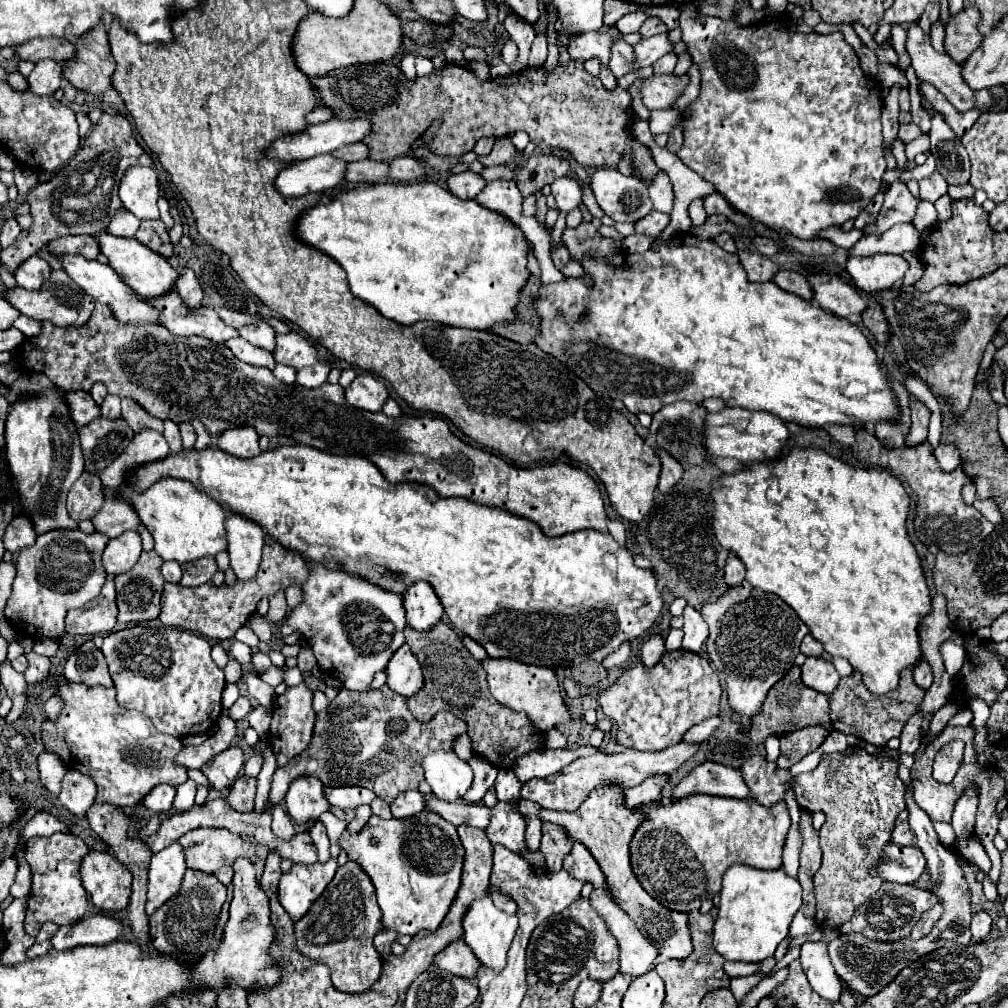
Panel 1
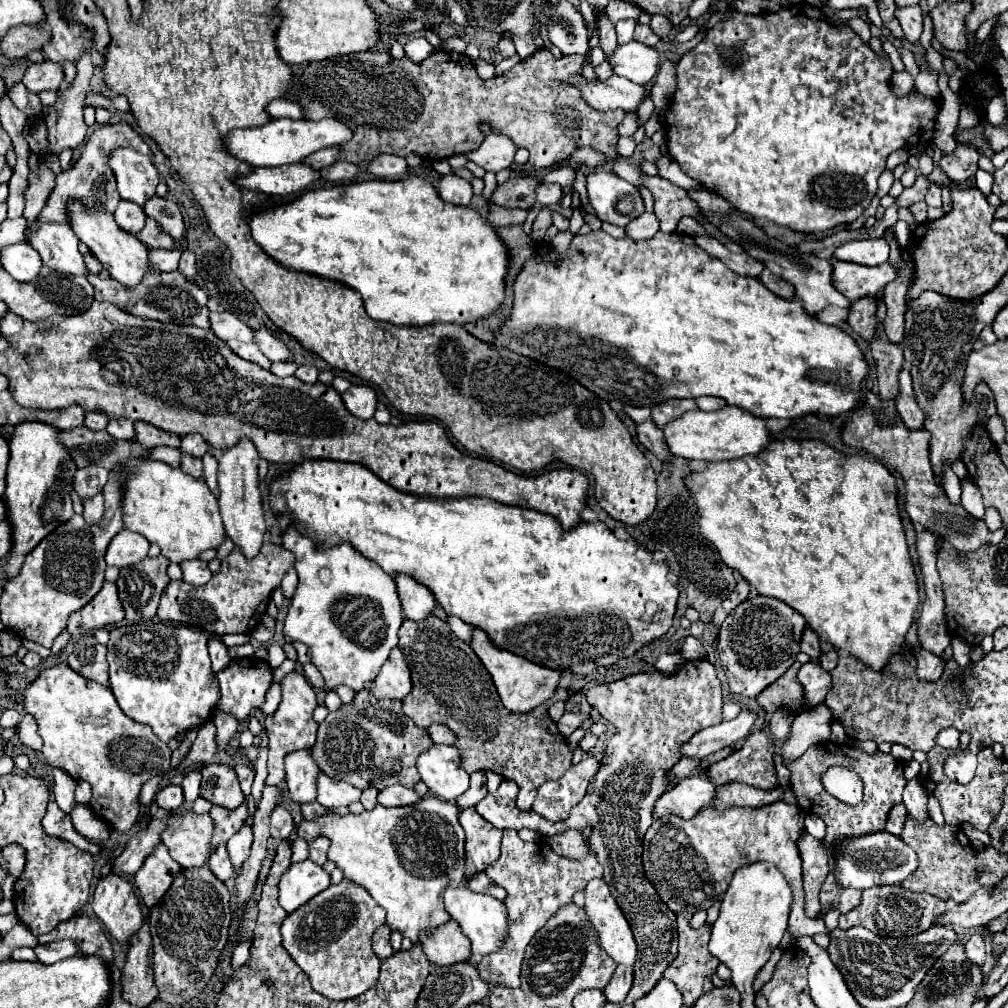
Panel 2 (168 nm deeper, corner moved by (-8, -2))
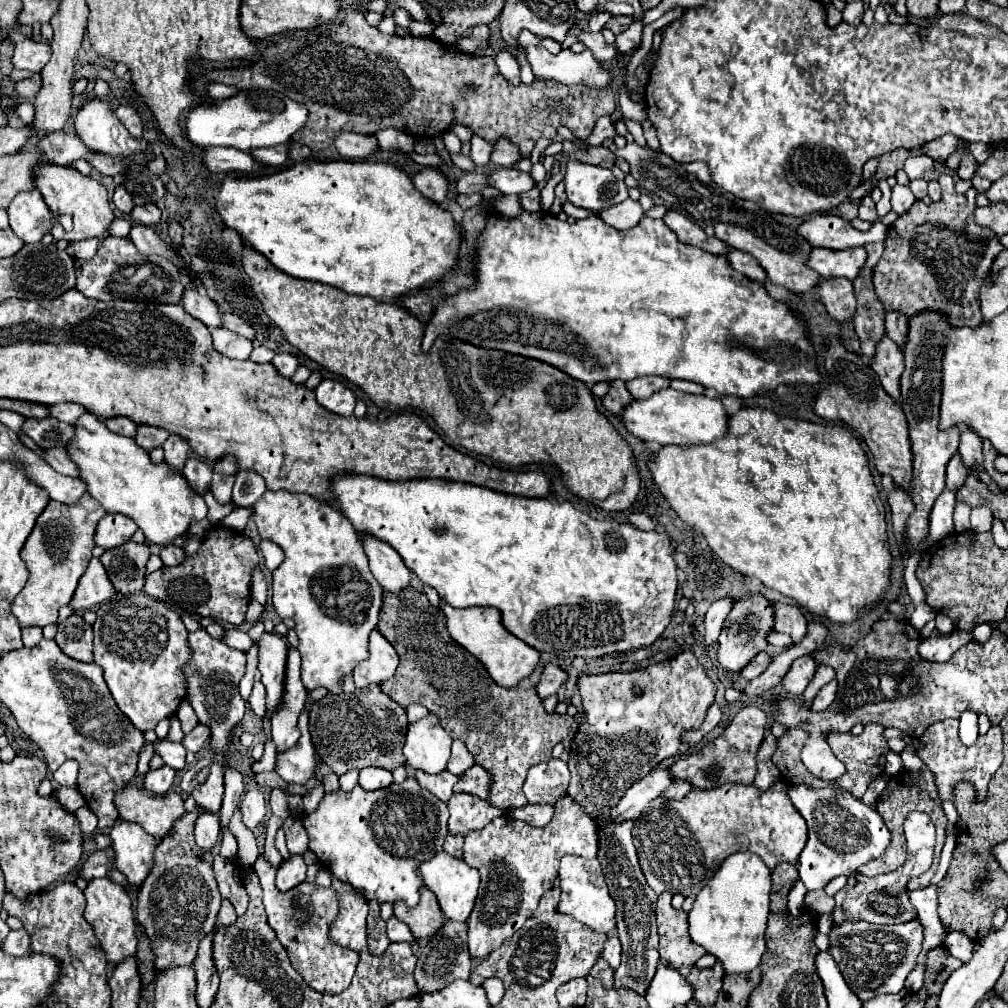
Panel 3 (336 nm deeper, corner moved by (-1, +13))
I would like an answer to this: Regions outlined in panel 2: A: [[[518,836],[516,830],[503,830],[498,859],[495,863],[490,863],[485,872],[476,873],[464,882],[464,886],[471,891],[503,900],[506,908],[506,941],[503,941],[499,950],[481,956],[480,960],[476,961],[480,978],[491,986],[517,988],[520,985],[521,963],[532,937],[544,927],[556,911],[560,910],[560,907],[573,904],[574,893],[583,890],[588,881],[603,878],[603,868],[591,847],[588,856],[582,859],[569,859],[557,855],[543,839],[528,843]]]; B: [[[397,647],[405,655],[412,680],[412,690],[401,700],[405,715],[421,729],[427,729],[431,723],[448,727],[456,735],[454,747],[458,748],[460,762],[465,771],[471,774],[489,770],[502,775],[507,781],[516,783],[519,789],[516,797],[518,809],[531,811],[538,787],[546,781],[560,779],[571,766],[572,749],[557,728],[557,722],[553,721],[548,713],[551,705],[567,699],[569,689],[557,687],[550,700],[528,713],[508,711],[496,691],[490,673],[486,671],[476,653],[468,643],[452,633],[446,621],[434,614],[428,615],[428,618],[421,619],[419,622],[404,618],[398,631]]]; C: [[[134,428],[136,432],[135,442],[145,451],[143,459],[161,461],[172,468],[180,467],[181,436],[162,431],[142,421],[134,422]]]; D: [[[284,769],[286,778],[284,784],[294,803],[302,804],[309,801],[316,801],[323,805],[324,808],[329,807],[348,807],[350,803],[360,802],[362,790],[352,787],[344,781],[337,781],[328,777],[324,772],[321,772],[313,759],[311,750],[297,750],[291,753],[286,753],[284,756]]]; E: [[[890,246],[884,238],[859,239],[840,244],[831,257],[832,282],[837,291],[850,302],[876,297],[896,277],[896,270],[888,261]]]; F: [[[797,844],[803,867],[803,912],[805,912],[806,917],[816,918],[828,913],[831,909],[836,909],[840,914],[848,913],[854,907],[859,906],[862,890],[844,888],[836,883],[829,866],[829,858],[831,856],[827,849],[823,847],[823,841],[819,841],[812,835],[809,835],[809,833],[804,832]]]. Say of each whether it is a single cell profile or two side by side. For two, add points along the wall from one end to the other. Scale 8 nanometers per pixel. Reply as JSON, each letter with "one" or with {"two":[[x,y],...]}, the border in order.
{"A":{"two":[[485,872],[489,878],[505,891],[506,894],[503,899]]},"B":"one","C":{"two":[[178,448],[163,445],[156,446],[145,452]]},"D":{"two":[[321,772],[315,779],[315,800]]},"E":{"two":[[831,260],[845,260],[869,266],[886,262]]},"F":{"two":[[830,873],[822,883],[818,894],[822,913]]}}

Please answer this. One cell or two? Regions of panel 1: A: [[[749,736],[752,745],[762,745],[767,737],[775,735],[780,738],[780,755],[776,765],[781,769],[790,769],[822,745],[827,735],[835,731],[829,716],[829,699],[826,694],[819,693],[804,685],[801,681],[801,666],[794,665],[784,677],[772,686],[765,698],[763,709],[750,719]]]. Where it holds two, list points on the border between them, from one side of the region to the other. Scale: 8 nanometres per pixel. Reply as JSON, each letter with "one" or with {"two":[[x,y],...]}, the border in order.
{"A":{"two":[[829,733],[821,725],[809,725],[778,737]]}}

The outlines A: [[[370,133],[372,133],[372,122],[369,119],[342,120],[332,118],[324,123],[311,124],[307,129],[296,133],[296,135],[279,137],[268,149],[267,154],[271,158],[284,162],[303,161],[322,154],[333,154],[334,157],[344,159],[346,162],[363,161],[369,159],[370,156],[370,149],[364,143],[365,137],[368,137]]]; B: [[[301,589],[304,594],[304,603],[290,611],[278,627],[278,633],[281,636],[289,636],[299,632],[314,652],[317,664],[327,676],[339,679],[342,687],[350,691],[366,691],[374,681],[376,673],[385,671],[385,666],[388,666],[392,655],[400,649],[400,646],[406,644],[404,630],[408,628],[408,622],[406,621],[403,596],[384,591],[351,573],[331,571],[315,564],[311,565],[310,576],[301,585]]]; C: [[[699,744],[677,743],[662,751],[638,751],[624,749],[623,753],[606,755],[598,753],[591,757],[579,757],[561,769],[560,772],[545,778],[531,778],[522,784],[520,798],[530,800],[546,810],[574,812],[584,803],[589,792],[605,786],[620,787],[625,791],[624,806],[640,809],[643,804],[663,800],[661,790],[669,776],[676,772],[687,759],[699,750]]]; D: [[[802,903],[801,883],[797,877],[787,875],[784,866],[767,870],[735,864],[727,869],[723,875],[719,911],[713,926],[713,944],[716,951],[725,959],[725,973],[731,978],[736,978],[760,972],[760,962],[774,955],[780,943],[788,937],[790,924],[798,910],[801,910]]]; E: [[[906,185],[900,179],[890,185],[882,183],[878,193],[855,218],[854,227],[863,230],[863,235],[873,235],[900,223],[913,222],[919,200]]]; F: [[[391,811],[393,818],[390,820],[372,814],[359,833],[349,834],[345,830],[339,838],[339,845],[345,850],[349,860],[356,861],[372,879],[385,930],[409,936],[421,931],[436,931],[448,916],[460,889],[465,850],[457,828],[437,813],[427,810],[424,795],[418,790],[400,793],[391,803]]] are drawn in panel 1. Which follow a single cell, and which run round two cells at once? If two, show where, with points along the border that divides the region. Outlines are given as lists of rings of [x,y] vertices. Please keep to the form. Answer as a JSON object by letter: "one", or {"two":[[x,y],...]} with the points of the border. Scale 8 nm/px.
{"A":{"two":[[363,142],[353,142],[341,146],[332,153]]},"B":"one","C":{"two":[[668,776],[666,774],[648,776],[636,786],[628,788],[625,792]]},"D":{"two":[[725,960],[742,961],[759,962]]},"E":{"two":[[889,185],[884,193],[877,216],[863,230]]},"F":{"two":[[426,810],[424,809],[414,816],[406,818],[393,818]]}}

